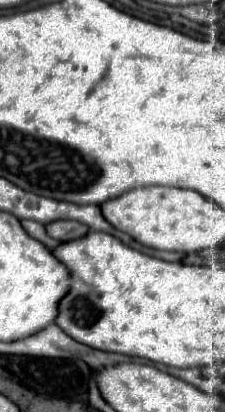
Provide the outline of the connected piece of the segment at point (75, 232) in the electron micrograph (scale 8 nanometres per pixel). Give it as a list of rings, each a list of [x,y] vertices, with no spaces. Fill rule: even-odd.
[[[59,220],[59,222],[49,222],[45,226],[47,234],[51,234],[51,238],[59,240],[59,242],[69,242],[75,238],[81,238],[89,232],[87,226],[83,226],[81,222],[71,222],[71,220]]]

